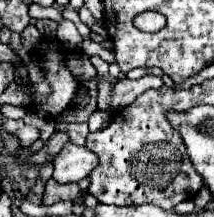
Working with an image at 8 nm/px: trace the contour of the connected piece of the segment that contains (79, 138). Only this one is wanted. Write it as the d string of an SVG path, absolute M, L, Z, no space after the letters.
M73 123L73 127L69 127L69 137L71 137L71 141L77 143L77 145L85 145L87 133L89 133L87 123Z

